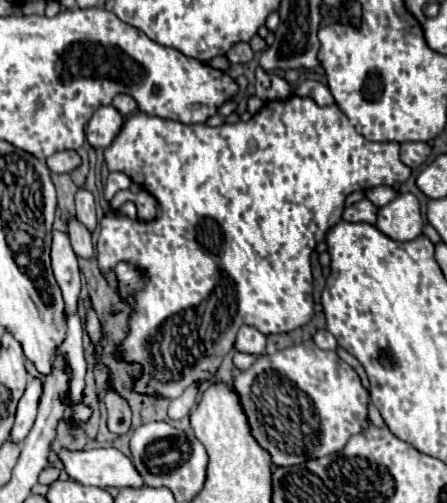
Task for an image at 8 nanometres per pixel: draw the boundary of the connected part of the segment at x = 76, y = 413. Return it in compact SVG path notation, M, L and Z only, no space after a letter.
M67 398L67 406L69 406L69 418L75 420L75 422L83 422L83 420L87 420L91 416L91 410L85 404L71 406L71 400Z

